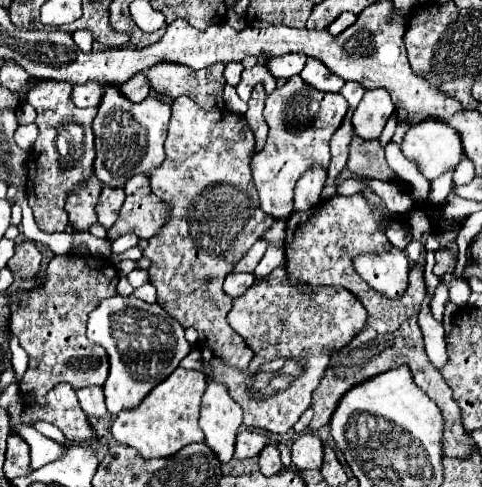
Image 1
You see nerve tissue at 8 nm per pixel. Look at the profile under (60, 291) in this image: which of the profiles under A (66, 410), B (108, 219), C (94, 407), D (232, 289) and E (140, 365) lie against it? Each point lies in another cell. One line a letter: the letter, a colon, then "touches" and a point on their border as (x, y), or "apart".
A: touches (57, 384)
B: apart
C: touches (89, 386)
D: apart
E: touches (99, 344)

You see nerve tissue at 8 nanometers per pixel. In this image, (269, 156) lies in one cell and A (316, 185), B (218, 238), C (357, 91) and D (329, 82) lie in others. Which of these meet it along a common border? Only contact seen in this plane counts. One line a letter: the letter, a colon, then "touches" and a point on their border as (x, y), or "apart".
A: touches (299, 178)
B: touches (256, 190)
C: touches (344, 98)
D: touches (316, 88)

